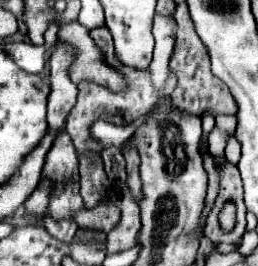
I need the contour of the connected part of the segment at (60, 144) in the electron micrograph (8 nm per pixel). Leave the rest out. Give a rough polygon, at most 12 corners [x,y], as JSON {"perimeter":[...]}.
{"perimeter":[[66,130],[46,154],[44,178],[54,180],[54,218],[84,210],[78,154]]}

